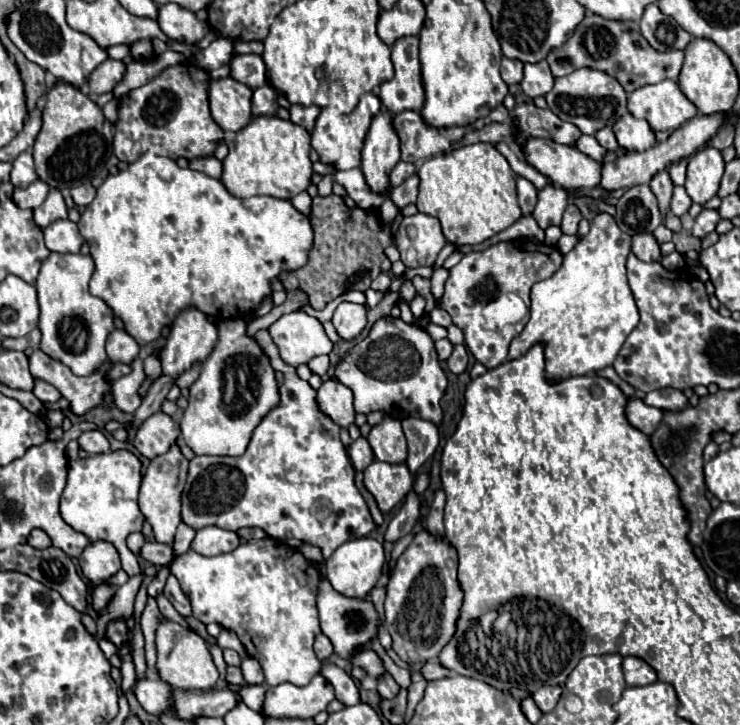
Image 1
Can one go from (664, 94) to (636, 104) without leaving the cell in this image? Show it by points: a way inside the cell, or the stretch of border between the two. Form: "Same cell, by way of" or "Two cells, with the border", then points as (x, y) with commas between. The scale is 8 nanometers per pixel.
Same cell, by way of (650, 100)

